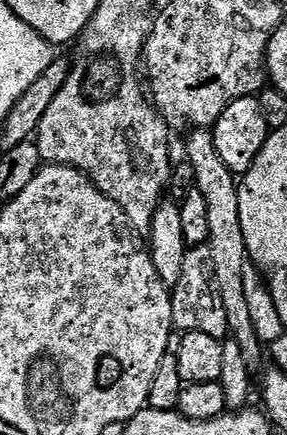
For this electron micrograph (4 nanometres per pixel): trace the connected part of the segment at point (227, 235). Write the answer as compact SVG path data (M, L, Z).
M196 129L188 139L188 163L192 166L192 175L196 178L194 187L201 191L206 201L207 224L210 225L209 239L206 244L214 256L214 281L222 297L222 309L226 309L228 334L242 349L242 357L251 369L263 368L266 363L266 347L261 343L258 333L254 333L254 321L250 318L250 309L246 302L246 288L242 282L242 273L249 263L246 237L242 237L242 213L238 213L240 189L237 176L222 162L222 157L214 145L211 130Z

